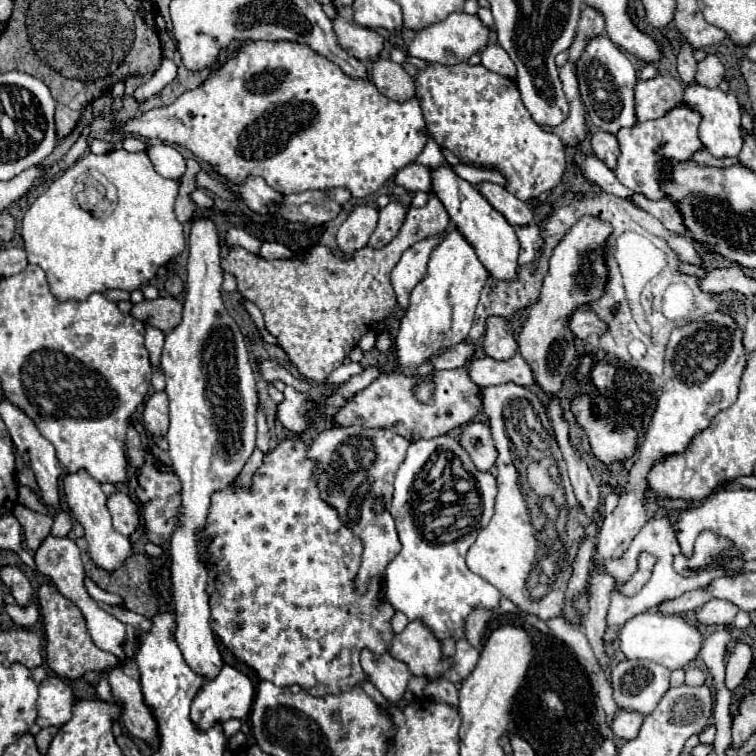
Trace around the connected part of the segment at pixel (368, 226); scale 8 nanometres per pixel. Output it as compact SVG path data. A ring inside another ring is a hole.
M359 205L355 211L345 219L345 223L337 231L337 247L351 257L357 249L363 249L369 241L369 235L373 233L377 225L377 209Z

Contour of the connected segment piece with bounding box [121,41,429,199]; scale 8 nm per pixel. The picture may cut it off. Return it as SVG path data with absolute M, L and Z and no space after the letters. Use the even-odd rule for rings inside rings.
M247 41L237 51L235 57L231 57L229 61L225 61L199 87L195 87L191 91L185 91L169 107L145 111L139 117L123 123L121 125L121 133L137 133L139 137L145 137L145 139L157 137L157 139L161 139L165 143L171 143L171 145L183 145L183 147L187 147L197 157L199 163L209 163L209 167L215 173L221 173L221 177L225 177L227 181L245 181L245 177L257 175L257 177L263 177L267 181L267 185L271 185L281 195L301 193L301 191L309 191L309 189L317 191L317 189L345 187L357 199L363 199L363 197L373 195L375 191L379 191L389 177L393 177L405 165L413 163L417 159L417 155L423 151L425 143L429 141L429 135L425 131L425 119L423 119L423 113L421 113L417 97L411 99L411 101L405 101L405 103L391 101L385 95L381 95L379 91L375 91L373 83L347 77L335 63L331 63L331 61L323 59L321 55L313 53L313 49L309 49L309 45L301 45L301 43L293 43L293 41Z

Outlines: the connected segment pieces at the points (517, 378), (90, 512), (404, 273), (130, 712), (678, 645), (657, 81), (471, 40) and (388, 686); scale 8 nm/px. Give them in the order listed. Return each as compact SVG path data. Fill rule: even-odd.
M519 353L507 361L493 361L491 357L481 357L481 359L473 357L467 365L467 371L469 371L471 381L479 387L501 385L501 383L509 383L509 381L523 385L523 387L533 385L531 369L521 359Z
M79 469L75 473L67 473L63 475L63 501L67 505L67 511L83 525L85 529L85 539L89 545L89 555L93 557L93 561L101 567L101 569L117 569L131 553L131 541L129 537L117 533L111 527L111 515L105 507L105 493L101 491L101 485L97 481L93 481L93 477L89 477L89 473L85 473L85 469Z
M443 235L417 241L413 247L409 247L409 249L403 253L401 261L399 261L397 267L393 269L393 273L391 273L391 285L393 285L393 289L395 289L399 309L405 311L405 309L409 307L411 289L425 277L429 255L431 255L431 251L439 245L441 239L443 239Z
M121 667L107 671L107 677L113 689L113 699L123 705L121 721L127 731L157 747L157 721L153 721L153 713L149 713L149 705L145 705L145 699L141 697L141 683L129 677Z
M645 611L635 615L621 627L619 649L627 659L647 659L653 663L661 663L667 669L685 669L689 661L693 661L701 649L703 637L695 625L687 623L679 615L661 615L657 611Z
M657 75L649 81L639 81L635 89L637 121L659 119L681 101L683 101L683 83L673 77Z
M451 13L445 21L439 21L423 31L419 31L415 35L415 39L411 41L409 45L409 53L413 57L419 57L423 61L437 61L437 63L443 63L443 65L457 65L457 63L463 63L467 61L473 53L481 51L489 39L489 27L483 25L483 21L477 17L477 15L469 15L469 13Z
M361 651L361 667L367 673L369 681L375 683L375 687L383 693L389 701L399 701L407 689L407 681L411 677L405 663L393 659L389 653L385 653L379 661L373 661L371 651Z

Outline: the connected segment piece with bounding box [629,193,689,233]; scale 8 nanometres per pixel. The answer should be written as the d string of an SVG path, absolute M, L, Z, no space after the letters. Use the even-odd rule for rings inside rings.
M633 193L633 197L629 197L629 201L633 205L637 205L639 209L643 209L643 211L651 213L653 217L657 217L669 231L673 231L673 233L689 233L685 229L681 209L677 209L677 205L673 203L671 197L667 197L665 203L655 203L655 201L647 199L643 193Z

